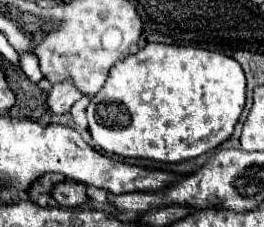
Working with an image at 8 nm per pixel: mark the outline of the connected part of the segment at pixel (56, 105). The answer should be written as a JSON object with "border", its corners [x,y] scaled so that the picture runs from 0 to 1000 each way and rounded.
{"border":[[[246,352],[246,361],[201,370],[186,432],[178,432],[178,467],[186,467],[193,502],[246,502],[299,432],[307,432],[299,396],[277,388],[277,370],[261,352]]]}

